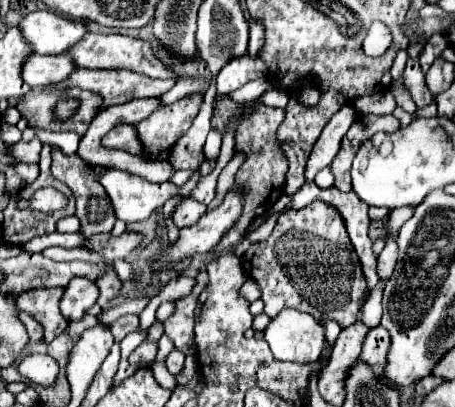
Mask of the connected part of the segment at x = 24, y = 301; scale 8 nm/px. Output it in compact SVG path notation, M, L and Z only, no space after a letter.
M62 287L30 289L30 291L24 291L16 299L19 310L34 315L44 325L44 339L50 339L50 341L58 337L68 325L68 321L62 319L60 309L58 309L58 301L62 293L64 293Z

